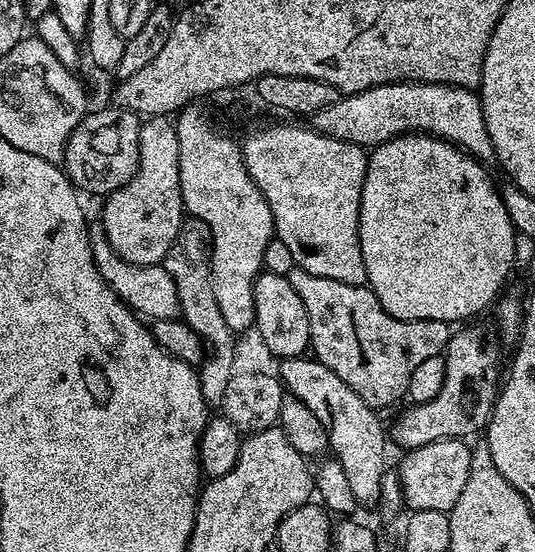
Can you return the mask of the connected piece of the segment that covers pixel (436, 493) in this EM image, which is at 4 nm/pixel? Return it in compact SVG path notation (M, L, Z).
M442 439L429 445L412 447L404 455L407 456L397 466L404 504L411 511L437 509L450 513L453 505L457 505L457 497L461 497L461 492L465 490L471 447L462 439Z

